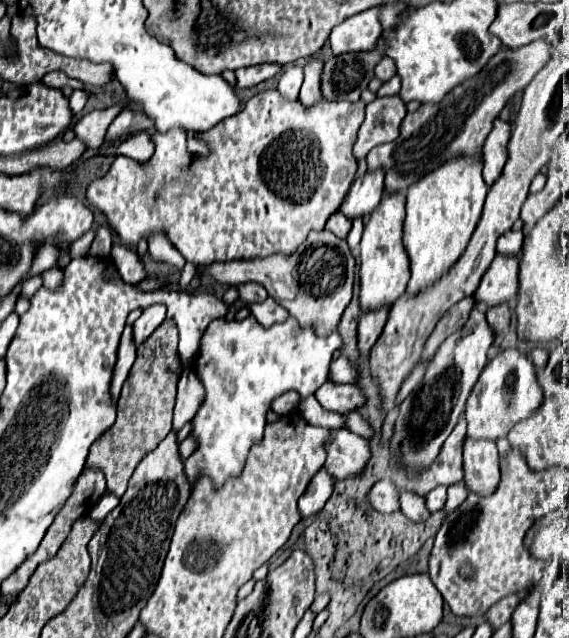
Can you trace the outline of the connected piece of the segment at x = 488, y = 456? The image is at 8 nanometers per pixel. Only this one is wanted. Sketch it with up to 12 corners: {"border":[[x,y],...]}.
{"border":[[491,439],[463,443],[465,485],[491,493],[499,451]]}

